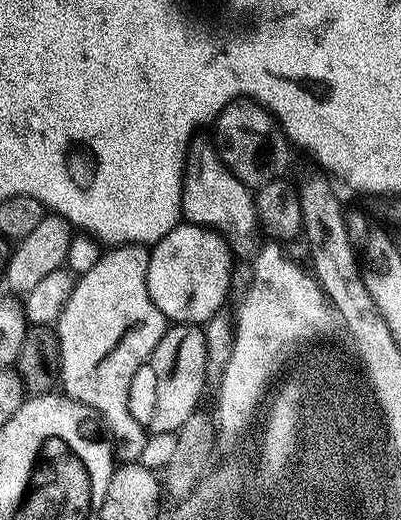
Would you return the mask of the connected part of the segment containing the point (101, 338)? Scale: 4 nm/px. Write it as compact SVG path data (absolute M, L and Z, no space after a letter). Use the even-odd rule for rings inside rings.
M115 245L104 250L103 255L89 269L89 273L78 276L75 288L61 313L57 324L59 336L59 379L62 390L71 399L89 405L100 420L119 438L117 459L120 464L138 460L141 449L145 449L148 432L129 413L129 385L137 369L157 349L157 341L169 326L169 321L153 305L147 288L147 270L149 269L150 250L143 245Z

